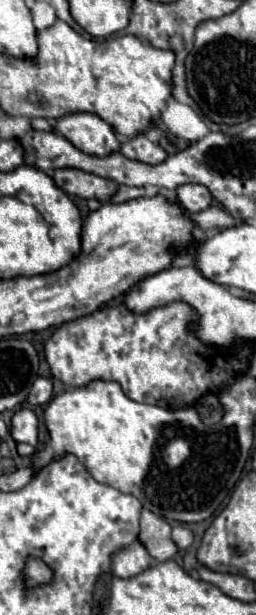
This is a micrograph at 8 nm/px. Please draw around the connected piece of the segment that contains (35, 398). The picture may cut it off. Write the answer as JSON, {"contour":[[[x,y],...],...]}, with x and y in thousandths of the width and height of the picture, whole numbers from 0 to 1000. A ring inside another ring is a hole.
{"contour":[[[148,613],[125,626],[125,636],[117,636],[117,646],[109,652],[125,659],[172,659],[203,649],[203,620],[180,616],[180,613]]]}

